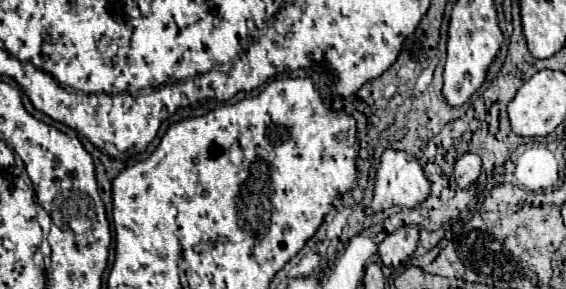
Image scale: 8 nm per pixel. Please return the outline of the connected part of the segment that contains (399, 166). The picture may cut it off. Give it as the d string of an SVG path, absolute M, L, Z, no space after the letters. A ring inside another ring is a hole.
M386 148L382 152L382 156L380 156L380 166L376 170L376 182L374 182L374 196L372 196L370 206L366 208L366 216L382 212L382 210L390 208L390 206L414 208L416 204L420 204L422 200L426 200L428 194L430 194L428 180L424 176L418 160L412 154Z

